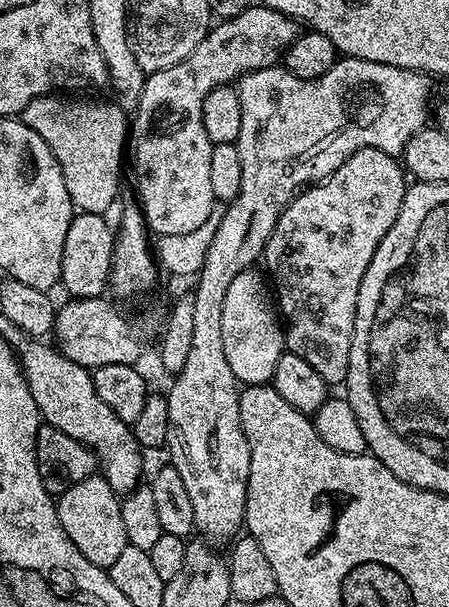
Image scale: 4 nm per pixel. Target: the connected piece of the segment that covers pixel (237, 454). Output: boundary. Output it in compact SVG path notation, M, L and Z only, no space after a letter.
M340 58L337 59L334 67L326 74L322 74L322 78L314 78L313 80L294 78L294 74L290 74L284 67L273 66L263 68L257 72L247 72L245 76L240 77L238 83L235 85L238 102L242 102L242 130L238 130L238 138L235 142L236 149L238 150L238 158L242 158L242 190L233 200L227 201L226 207L222 211L222 222L218 222L218 230L214 234L214 242L210 242L210 250L206 252L206 262L195 277L194 283L196 283L196 289L191 289L190 292L194 298L192 345L186 358L186 366L182 366L182 370L175 373L173 380L176 381L173 382L172 389L167 389L166 392L168 405L170 406L170 430L168 431L166 452L172 455L169 456L170 462L176 467L178 474L182 474L182 482L186 482L186 491L190 494L190 503L194 506L195 531L207 543L213 546L221 546L220 544L224 543L227 545L244 528L246 486L250 478L250 446L246 442L246 434L242 430L242 422L240 421L241 389L238 387L234 370L230 370L230 362L226 362L226 349L224 343L222 343L222 306L226 302L226 290L230 290L230 282L234 282L234 278L238 278L238 274L249 271L255 265L252 263L255 260L257 263L263 257L266 242L270 238L272 231L276 228L276 223L282 214L282 210L301 190L318 184L330 174L334 174L334 170L338 170L338 166L342 166L342 162L346 162L346 158L350 158L358 150L362 150L363 148L377 148L394 157L399 157L403 153L404 148L410 142L410 138L414 138L414 134L418 134L418 130L422 130L429 123L430 108L428 112L428 99L432 96L432 88L428 83L430 83L429 77L422 72L406 70L398 66L386 66L382 62L366 62L365 60Z

